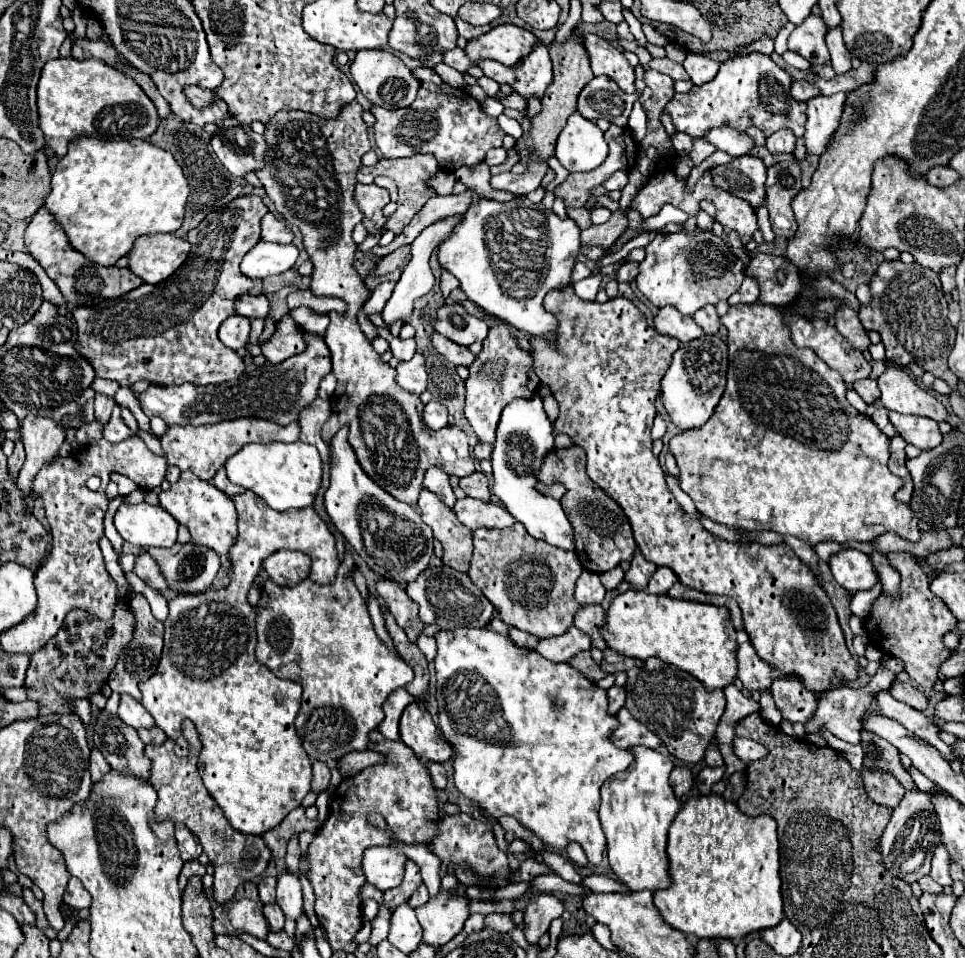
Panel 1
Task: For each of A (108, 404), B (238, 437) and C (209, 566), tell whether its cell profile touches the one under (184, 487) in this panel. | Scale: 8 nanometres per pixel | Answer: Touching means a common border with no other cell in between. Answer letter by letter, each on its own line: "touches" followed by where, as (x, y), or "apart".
A: apart
B: touches (195, 475)
C: touches (209, 548)

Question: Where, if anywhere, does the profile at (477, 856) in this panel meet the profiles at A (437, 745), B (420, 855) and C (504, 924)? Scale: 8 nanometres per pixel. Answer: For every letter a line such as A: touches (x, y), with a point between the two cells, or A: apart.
A: apart
B: touches (435, 854)
C: apart

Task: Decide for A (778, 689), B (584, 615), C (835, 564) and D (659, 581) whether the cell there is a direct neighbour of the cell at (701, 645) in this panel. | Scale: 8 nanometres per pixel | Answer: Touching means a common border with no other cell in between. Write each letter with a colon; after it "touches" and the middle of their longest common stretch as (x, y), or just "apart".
A: apart
B: touches (601, 629)
C: apart
D: touches (654, 594)

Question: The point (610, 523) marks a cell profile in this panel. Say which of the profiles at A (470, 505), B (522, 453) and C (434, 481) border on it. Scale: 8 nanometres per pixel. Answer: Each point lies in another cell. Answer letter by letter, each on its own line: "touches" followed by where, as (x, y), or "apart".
A: apart
B: touches (569, 524)
C: apart

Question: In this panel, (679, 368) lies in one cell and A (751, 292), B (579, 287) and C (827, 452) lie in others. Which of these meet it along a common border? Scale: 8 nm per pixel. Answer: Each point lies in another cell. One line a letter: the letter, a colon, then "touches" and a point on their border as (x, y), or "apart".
A: apart
B: apart
C: touches (723, 391)

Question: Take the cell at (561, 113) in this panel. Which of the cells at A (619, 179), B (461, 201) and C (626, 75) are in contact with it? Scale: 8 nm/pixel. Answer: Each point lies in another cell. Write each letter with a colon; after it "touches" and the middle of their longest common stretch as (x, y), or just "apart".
A: apart
B: apart
C: touches (588, 55)

